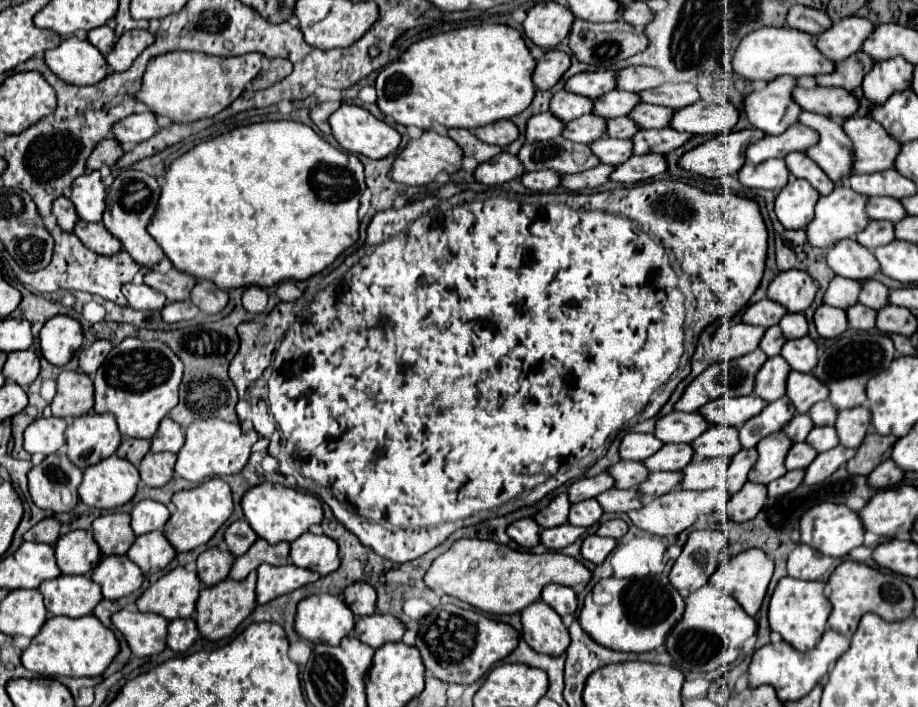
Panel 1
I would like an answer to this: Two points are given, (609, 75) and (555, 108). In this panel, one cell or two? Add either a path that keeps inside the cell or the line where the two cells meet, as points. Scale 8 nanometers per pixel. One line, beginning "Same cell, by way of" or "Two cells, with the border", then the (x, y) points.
Two cells, with the border (565, 89), (568, 89), (568, 92), (580, 94), (580, 96), (587, 96), (588, 98), (591, 98), (594, 101)

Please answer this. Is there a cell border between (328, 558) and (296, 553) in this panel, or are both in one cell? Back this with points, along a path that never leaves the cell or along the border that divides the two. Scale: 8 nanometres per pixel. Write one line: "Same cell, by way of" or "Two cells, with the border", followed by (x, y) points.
Same cell, by way of (324, 543), (301, 560), (297, 555)

